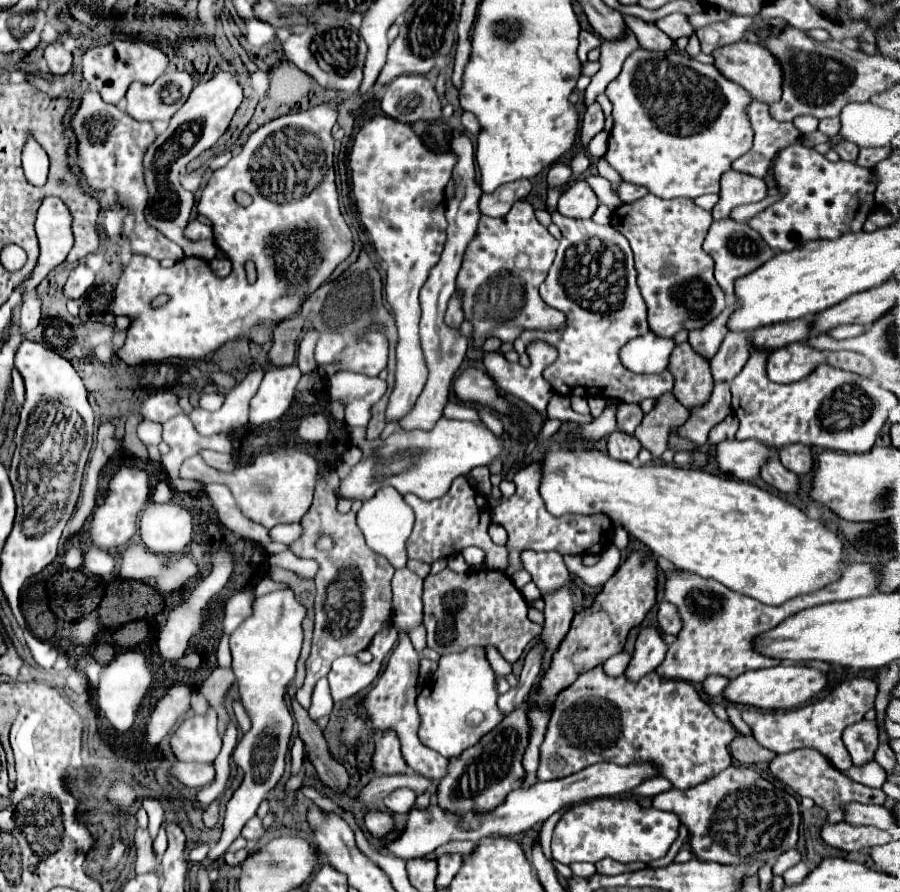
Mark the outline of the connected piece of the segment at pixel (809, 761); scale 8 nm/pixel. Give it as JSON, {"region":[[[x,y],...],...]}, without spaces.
{"region":[[[800,748],[788,754],[780,754],[770,762],[770,772],[784,784],[788,784],[794,792],[800,796],[812,798],[818,806],[830,810],[836,810],[842,804],[848,802],[862,802],[862,804],[880,804],[880,788],[870,788],[864,784],[858,784],[850,778],[846,778],[840,770],[836,770],[820,752],[814,748]]]}

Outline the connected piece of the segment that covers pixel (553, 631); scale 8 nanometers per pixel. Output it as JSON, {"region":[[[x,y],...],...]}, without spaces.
{"region":[[[552,592],[552,596],[544,596],[546,608],[544,608],[544,630],[540,640],[546,644],[546,654],[544,654],[544,662],[542,662],[542,672],[550,662],[552,652],[558,648],[558,644],[564,640],[570,622],[574,618],[572,612],[572,592]]]}

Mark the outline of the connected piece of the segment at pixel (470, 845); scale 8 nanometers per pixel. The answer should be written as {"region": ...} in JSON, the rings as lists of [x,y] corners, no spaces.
{"region":[[[452,842],[452,844],[448,844],[448,846],[442,846],[440,850],[436,850],[434,854],[430,854],[432,858],[438,858],[440,854],[444,854],[444,852],[460,852],[460,854],[472,854],[472,850],[476,848],[476,844],[474,842]]]}

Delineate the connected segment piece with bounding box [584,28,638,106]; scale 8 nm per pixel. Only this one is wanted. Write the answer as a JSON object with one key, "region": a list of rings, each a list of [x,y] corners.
{"region":[[[624,32],[620,40],[604,40],[602,42],[602,54],[600,54],[600,70],[592,76],[590,86],[584,90],[584,106],[590,106],[596,102],[598,94],[604,92],[604,88],[620,74],[620,68],[626,60],[626,56],[638,48],[636,36],[632,32]]]}

